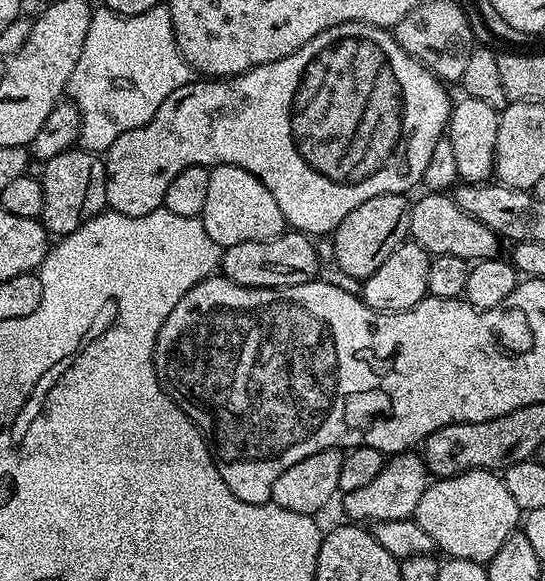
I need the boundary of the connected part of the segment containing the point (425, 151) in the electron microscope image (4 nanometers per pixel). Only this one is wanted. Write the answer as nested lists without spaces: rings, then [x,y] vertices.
[[[341,22],[308,40],[296,52],[276,60],[272,64],[260,64],[243,74],[235,74],[232,78],[225,80],[192,80],[184,88],[176,88],[164,104],[152,116],[152,120],[147,126],[141,126],[135,130],[124,132],[114,141],[108,151],[108,158],[112,165],[108,170],[108,182],[111,187],[114,186],[120,193],[134,194],[131,202],[113,203],[112,210],[115,214],[127,214],[133,218],[139,218],[145,214],[150,214],[163,205],[168,184],[180,176],[180,172],[189,166],[205,166],[213,168],[216,166],[239,166],[264,184],[272,196],[276,196],[276,204],[280,204],[280,212],[286,217],[287,223],[295,231],[301,232],[307,236],[322,234],[318,236],[333,235],[335,228],[352,212],[352,208],[360,208],[364,200],[372,200],[372,196],[384,196],[385,194],[406,194],[415,185],[421,183],[424,176],[424,167],[428,165],[428,159],[432,156],[432,148],[436,148],[436,140],[444,136],[450,121],[450,112],[452,109],[452,98],[446,95],[447,87],[441,78],[437,78],[428,68],[424,68],[420,62],[417,62],[412,56],[400,48],[400,44],[394,39],[393,33],[387,27],[373,26],[367,22]]]

